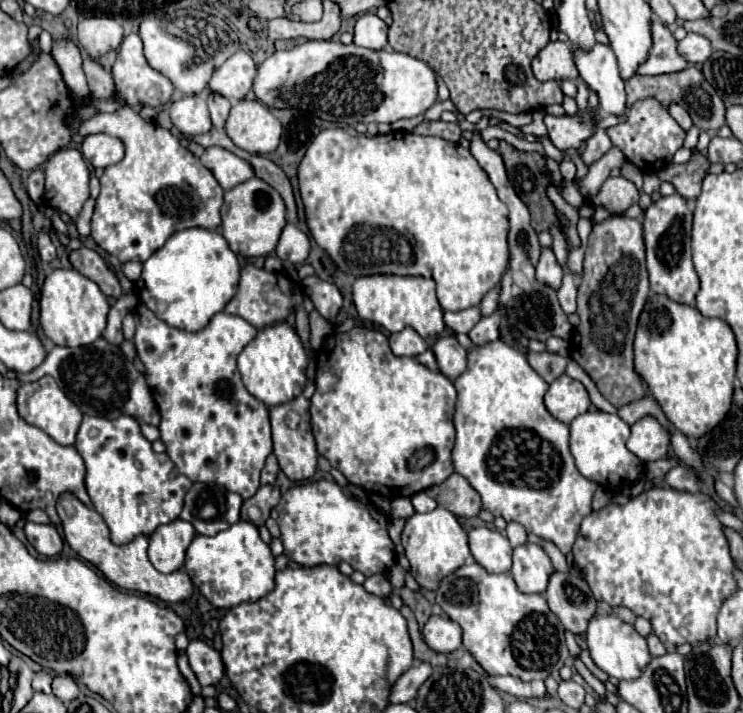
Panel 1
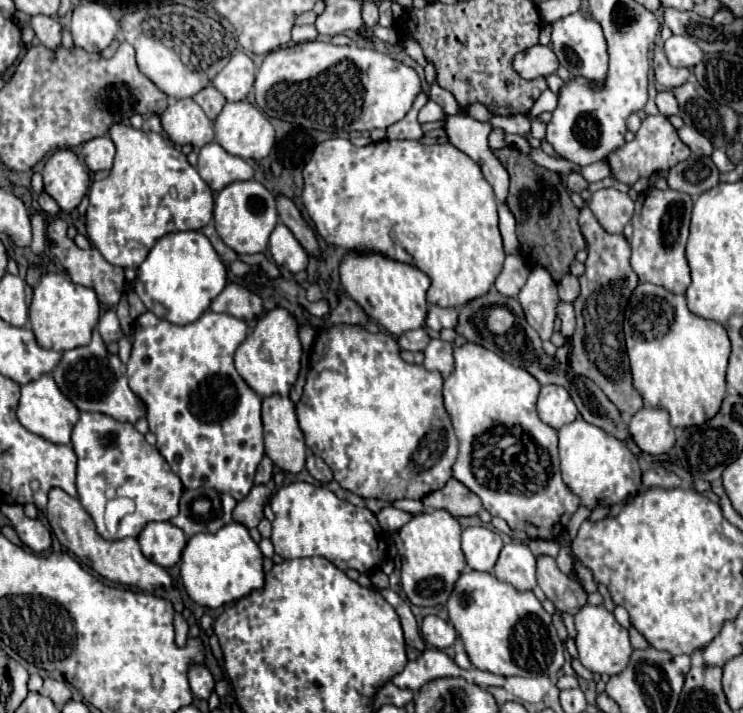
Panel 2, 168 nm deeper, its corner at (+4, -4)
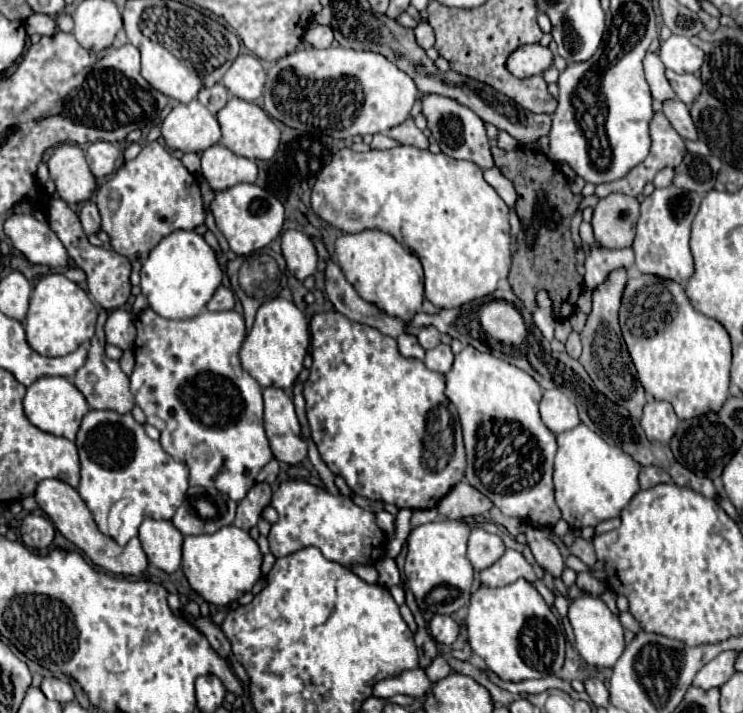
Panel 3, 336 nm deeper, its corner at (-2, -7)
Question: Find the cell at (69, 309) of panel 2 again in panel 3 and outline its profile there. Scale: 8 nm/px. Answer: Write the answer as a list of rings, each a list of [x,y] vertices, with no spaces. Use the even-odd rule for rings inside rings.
[[[52,273],[42,277],[32,291],[30,309],[24,321],[26,339],[36,353],[44,357],[62,357],[74,353],[82,343],[94,337],[96,319],[98,309],[88,297],[88,293],[74,281],[68,281],[64,275]]]

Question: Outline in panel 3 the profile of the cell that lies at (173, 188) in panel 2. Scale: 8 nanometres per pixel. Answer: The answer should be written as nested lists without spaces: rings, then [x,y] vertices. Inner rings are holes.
[[[158,141],[146,143],[136,159],[126,161],[112,179],[100,185],[96,205],[102,217],[102,231],[108,233],[112,249],[132,263],[146,261],[148,253],[172,231],[192,231],[204,225],[208,213],[194,175]]]

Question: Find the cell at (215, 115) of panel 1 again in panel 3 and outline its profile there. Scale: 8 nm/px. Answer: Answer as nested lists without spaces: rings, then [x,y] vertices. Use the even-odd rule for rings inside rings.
[[[216,83],[214,87],[204,87],[198,93],[198,101],[202,101],[202,105],[206,105],[210,109],[210,113],[218,113],[230,99],[228,89],[222,83]]]

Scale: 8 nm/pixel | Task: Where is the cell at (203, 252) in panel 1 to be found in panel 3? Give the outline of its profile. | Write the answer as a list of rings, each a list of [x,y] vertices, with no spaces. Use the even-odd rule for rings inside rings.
[[[174,231],[164,237],[142,263],[140,289],[160,317],[186,321],[202,313],[216,289],[222,285],[222,269],[214,249],[196,231]]]

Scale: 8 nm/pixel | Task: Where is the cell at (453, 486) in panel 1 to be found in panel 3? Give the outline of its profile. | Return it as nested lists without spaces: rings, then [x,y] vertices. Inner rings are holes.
[[[460,481],[440,503],[438,513],[448,519],[462,519],[462,517],[476,517],[490,511],[492,501],[478,493],[470,483]]]

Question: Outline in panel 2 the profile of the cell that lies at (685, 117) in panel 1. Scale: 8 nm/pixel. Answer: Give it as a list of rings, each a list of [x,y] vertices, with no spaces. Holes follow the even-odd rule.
[[[660,88],[658,94],[656,94],[656,106],[660,108],[660,112],[664,116],[670,116],[670,114],[678,112],[678,102],[676,102],[674,94],[670,90],[664,90],[664,88]]]

